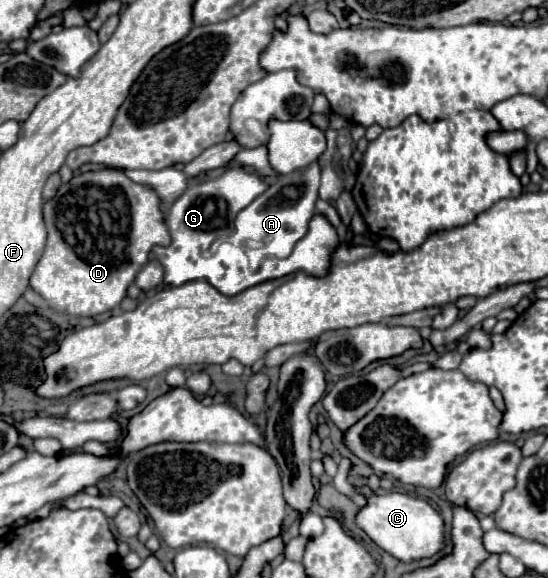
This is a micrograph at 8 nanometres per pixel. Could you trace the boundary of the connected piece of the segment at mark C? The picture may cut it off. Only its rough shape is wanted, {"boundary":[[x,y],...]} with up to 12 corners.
{"boundary":[[372,493],[354,523],[400,561],[444,547],[444,521],[406,493]]}

